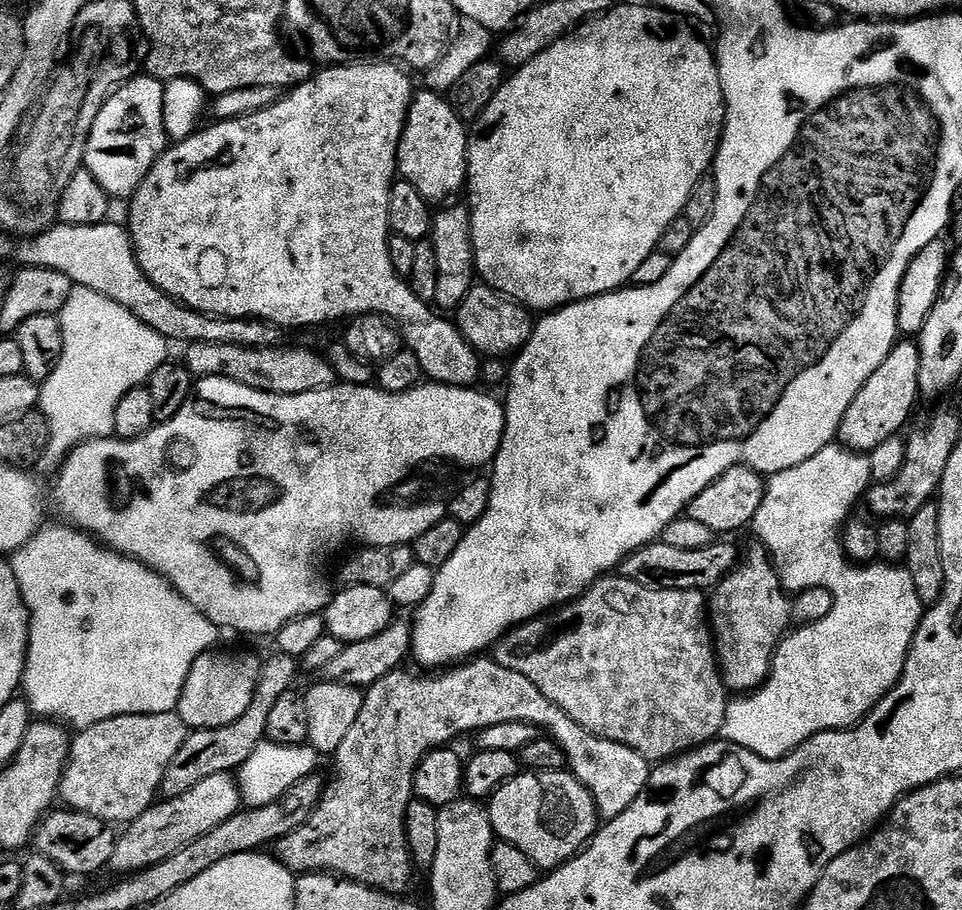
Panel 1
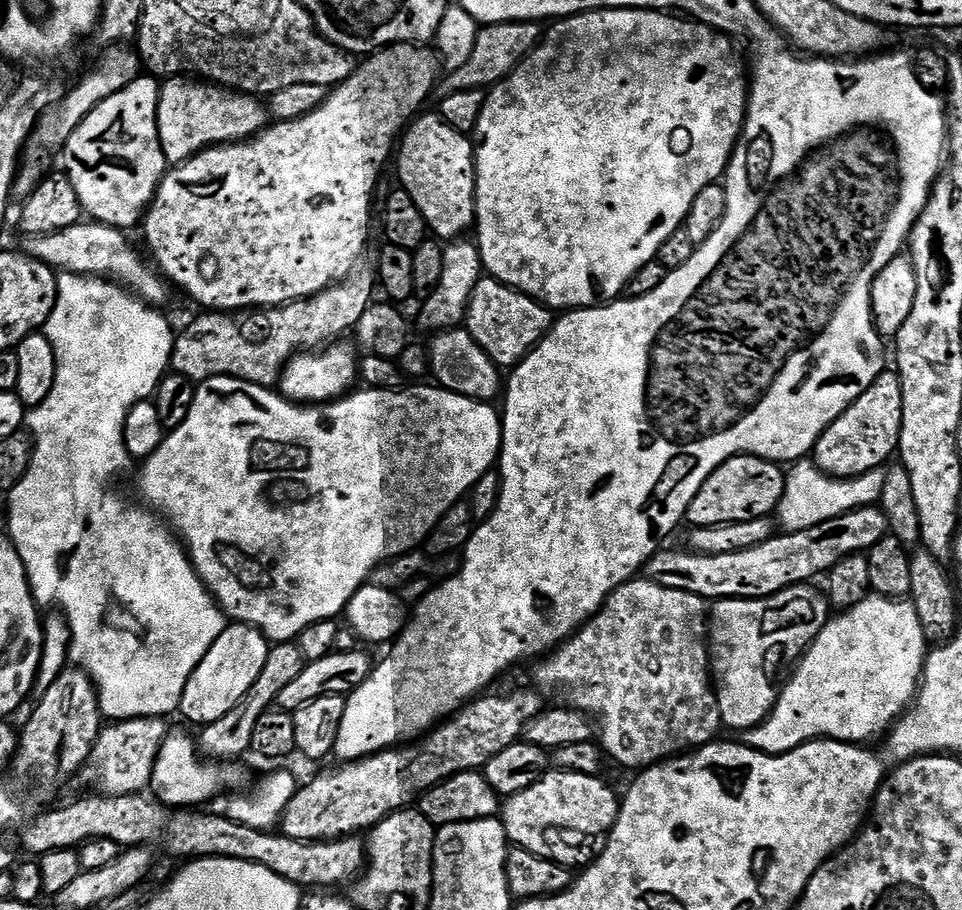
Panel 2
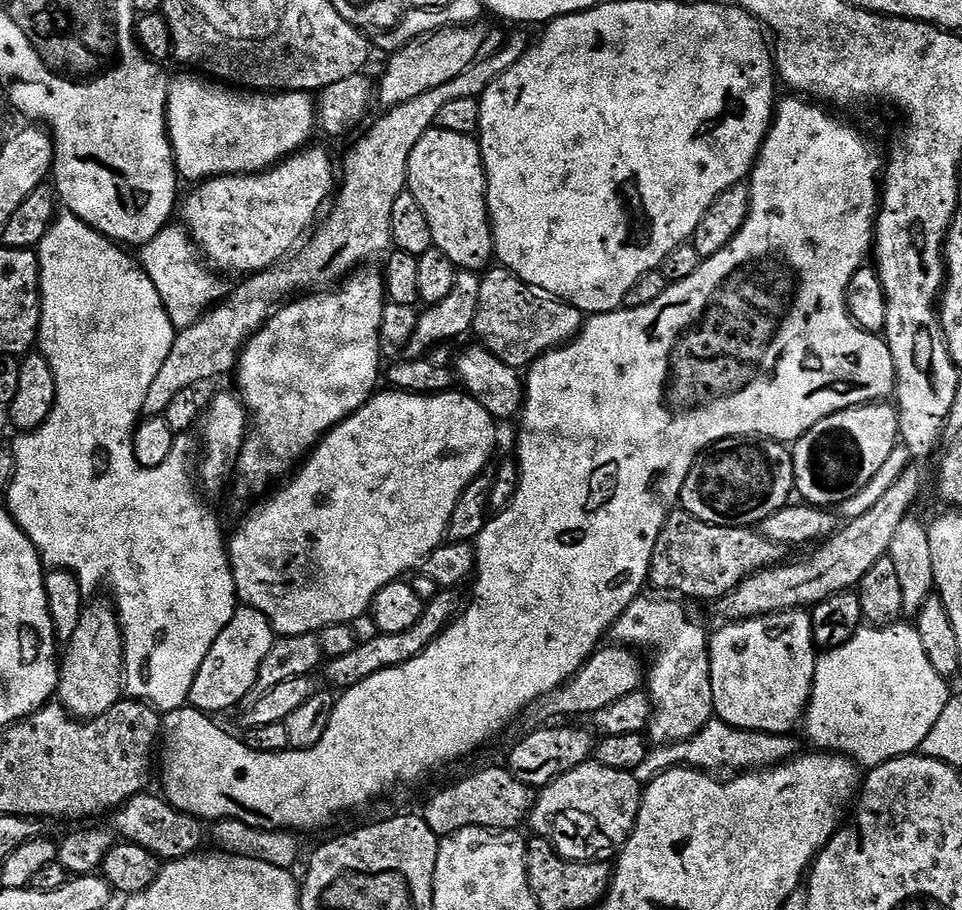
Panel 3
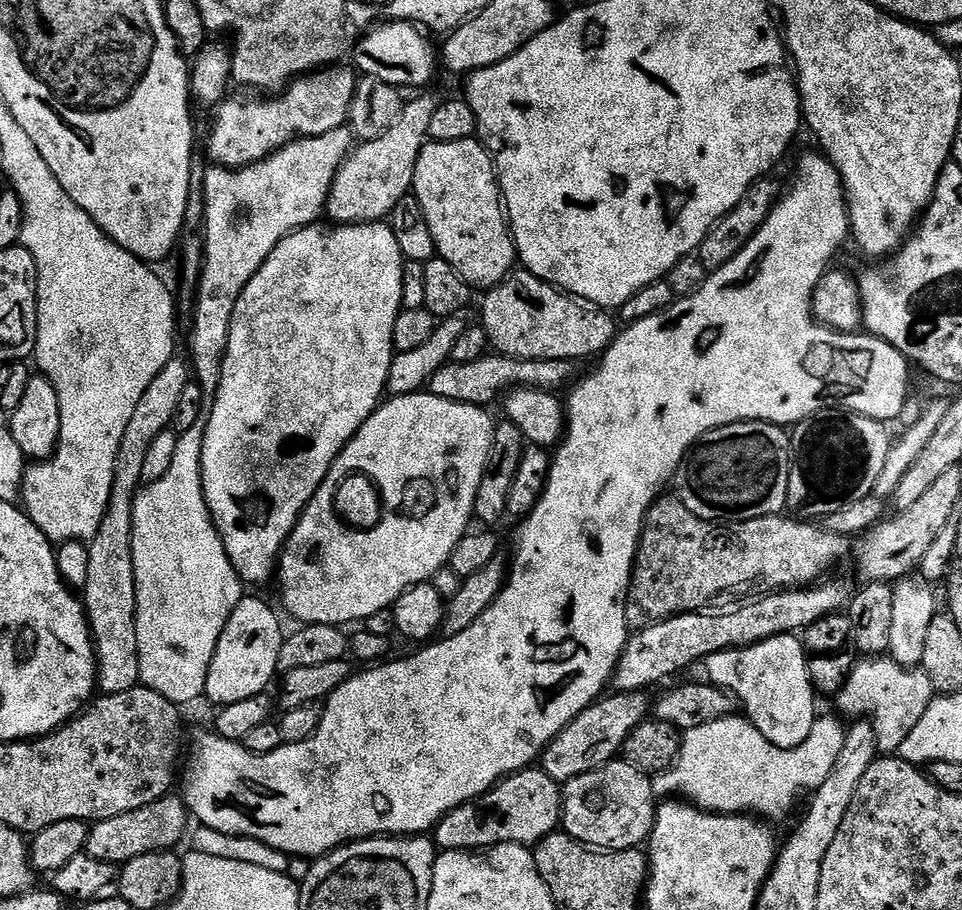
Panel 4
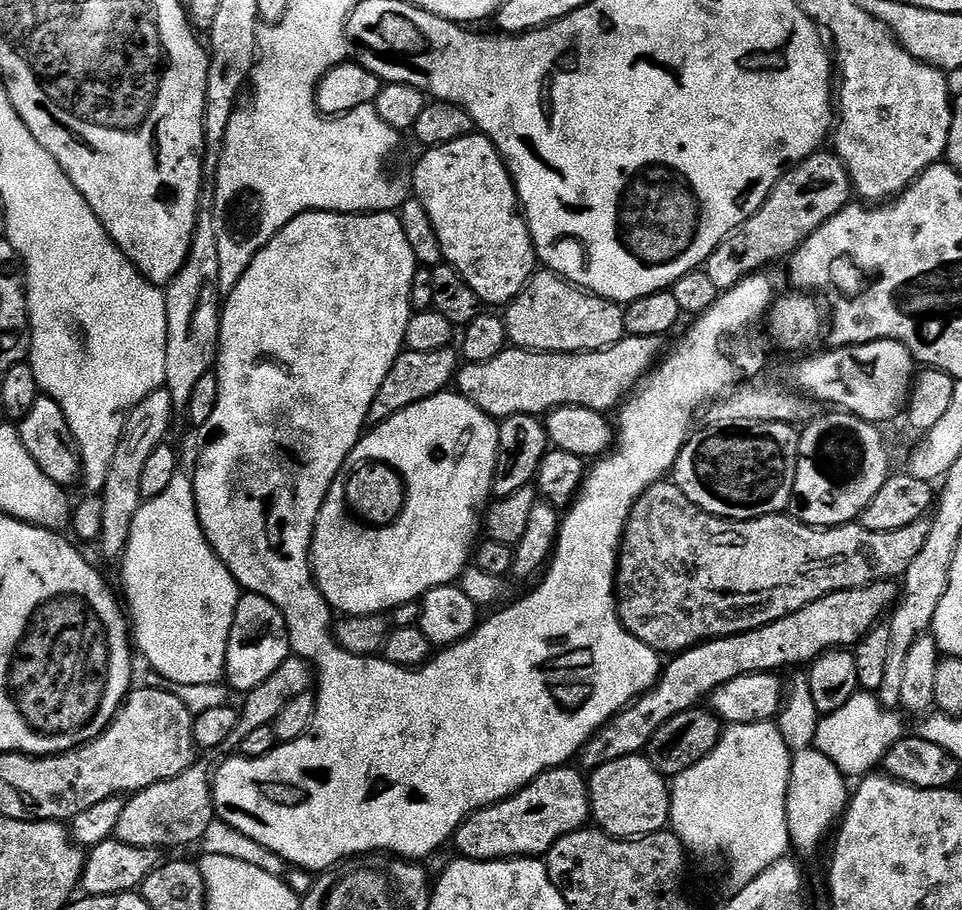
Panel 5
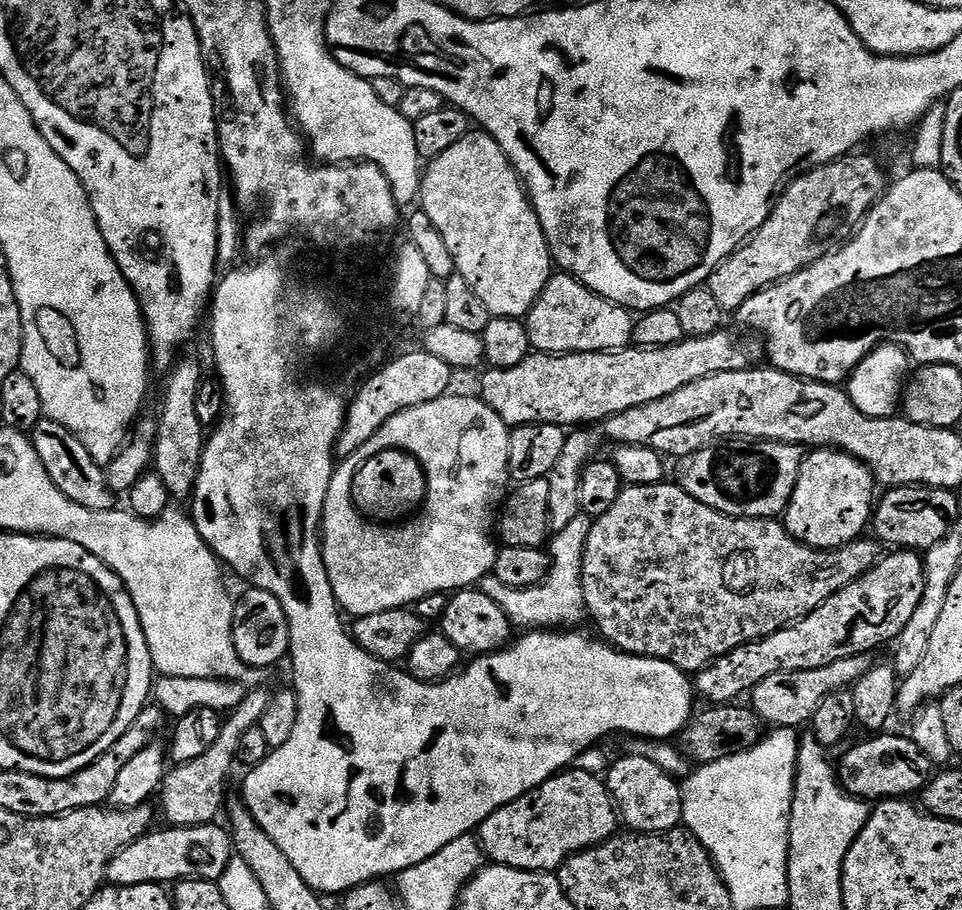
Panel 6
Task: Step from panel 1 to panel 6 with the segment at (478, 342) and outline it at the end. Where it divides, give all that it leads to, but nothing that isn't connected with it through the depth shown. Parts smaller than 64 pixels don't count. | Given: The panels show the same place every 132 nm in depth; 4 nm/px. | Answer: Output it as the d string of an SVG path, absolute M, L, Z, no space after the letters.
M553 274L538 302L526 317L530 342L536 352L565 356L575 352L619 352L633 343L634 316L613 300L602 298L571 274Z

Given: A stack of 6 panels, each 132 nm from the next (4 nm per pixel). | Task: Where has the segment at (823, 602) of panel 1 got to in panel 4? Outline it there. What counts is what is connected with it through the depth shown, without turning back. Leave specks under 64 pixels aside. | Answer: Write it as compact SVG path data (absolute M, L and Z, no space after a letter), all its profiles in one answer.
M799 635L771 636L768 640L752 644L749 648L731 648L725 652L710 654L706 661L707 679L723 692L735 697L739 707L740 704L744 707L743 715L759 730L762 738L766 738L774 746L791 750L796 745L806 742L806 738L810 738L810 730L814 730L814 722L818 718L818 693L810 682L808 658L809 653L805 652L803 639Z

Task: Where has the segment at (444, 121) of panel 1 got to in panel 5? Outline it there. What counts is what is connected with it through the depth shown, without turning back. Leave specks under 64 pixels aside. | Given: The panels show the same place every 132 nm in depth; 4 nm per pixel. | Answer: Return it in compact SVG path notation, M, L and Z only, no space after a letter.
M473 134L423 154L412 172L411 187L434 222L444 260L466 278L470 290L485 305L507 306L528 285L538 261L528 221L518 207L516 187L500 151L487 136Z

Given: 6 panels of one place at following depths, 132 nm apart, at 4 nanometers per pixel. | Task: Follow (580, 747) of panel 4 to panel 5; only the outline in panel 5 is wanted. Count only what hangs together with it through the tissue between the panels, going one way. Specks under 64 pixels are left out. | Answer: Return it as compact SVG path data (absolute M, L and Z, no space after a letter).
M879 580L864 588L831 592L826 598L818 598L818 602L810 602L810 606L786 618L778 618L778 622L717 640L705 640L703 644L673 655L669 659L672 661L663 665L660 677L649 692L632 701L615 718L606 721L584 743L578 757L579 767L591 770L618 758L641 755L647 749L650 738L654 738L658 726L686 710L703 705L713 690L726 686L726 682L734 682L734 678L759 672L779 673L780 668L788 668L791 664L808 666L823 652L834 648L851 649L891 613L897 600L897 585L891 580Z

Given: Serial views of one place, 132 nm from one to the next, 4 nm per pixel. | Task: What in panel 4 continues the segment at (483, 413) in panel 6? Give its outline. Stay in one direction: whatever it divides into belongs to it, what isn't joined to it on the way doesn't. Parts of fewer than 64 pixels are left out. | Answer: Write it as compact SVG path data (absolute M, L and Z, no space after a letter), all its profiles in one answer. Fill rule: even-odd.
M415 392L409 396L394 396L385 399L380 407L372 413L370 418L350 438L350 442L338 454L338 458L332 463L330 474L322 482L322 486L314 494L314 498L306 506L306 510L301 514L300 520L294 526L290 538L284 544L284 549L280 551L278 557L278 581L280 580L280 596L284 599L284 608L293 616L300 620L301 625L305 624L334 624L337 626L349 626L355 622L363 622L370 618L370 614L378 614L378 610L386 610L395 605L396 600L407 588L413 588L416 584L431 581L437 570L445 567L451 561L454 546L458 546L460 539L469 531L474 517L472 511L478 498L478 486L482 486L482 474L488 465L490 450L492 449L492 434L494 431L494 420L487 416L483 407L474 404L459 404L450 402L446 398L438 398L431 392ZM359 474L368 476L376 484L376 489L380 492L380 498L384 502L384 516L380 520L380 525L367 530L357 530L348 527L339 516L336 515L336 486L341 484L346 477Z

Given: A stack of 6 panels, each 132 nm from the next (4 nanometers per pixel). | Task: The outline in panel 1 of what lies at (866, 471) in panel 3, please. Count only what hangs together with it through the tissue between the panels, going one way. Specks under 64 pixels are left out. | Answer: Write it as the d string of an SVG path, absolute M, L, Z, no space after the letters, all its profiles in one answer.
M898 342L892 348L892 353L870 374L870 378L862 386L862 390L850 402L850 410L840 423L838 433L839 447L850 452L867 454L891 436L903 433L904 423L912 412L912 406L918 397L920 383L918 382L918 366L920 365L920 349L912 342Z

